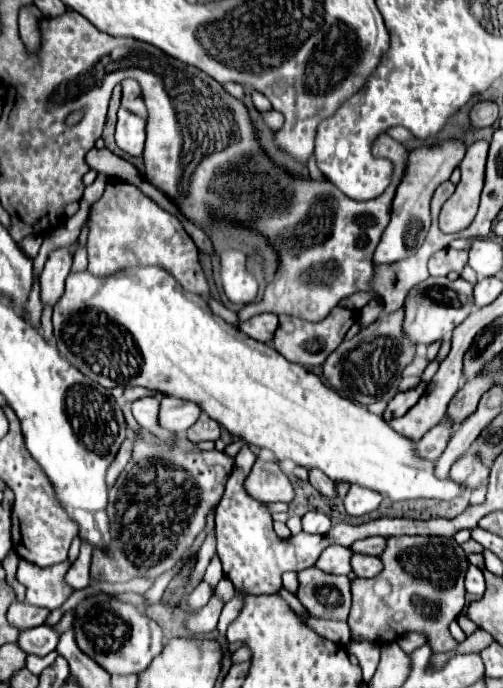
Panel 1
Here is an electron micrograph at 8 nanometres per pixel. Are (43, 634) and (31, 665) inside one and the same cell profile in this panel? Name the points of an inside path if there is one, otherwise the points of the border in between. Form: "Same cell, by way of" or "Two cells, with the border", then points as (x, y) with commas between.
Two cells, with the border (27, 654), (44, 656), (56, 650)

